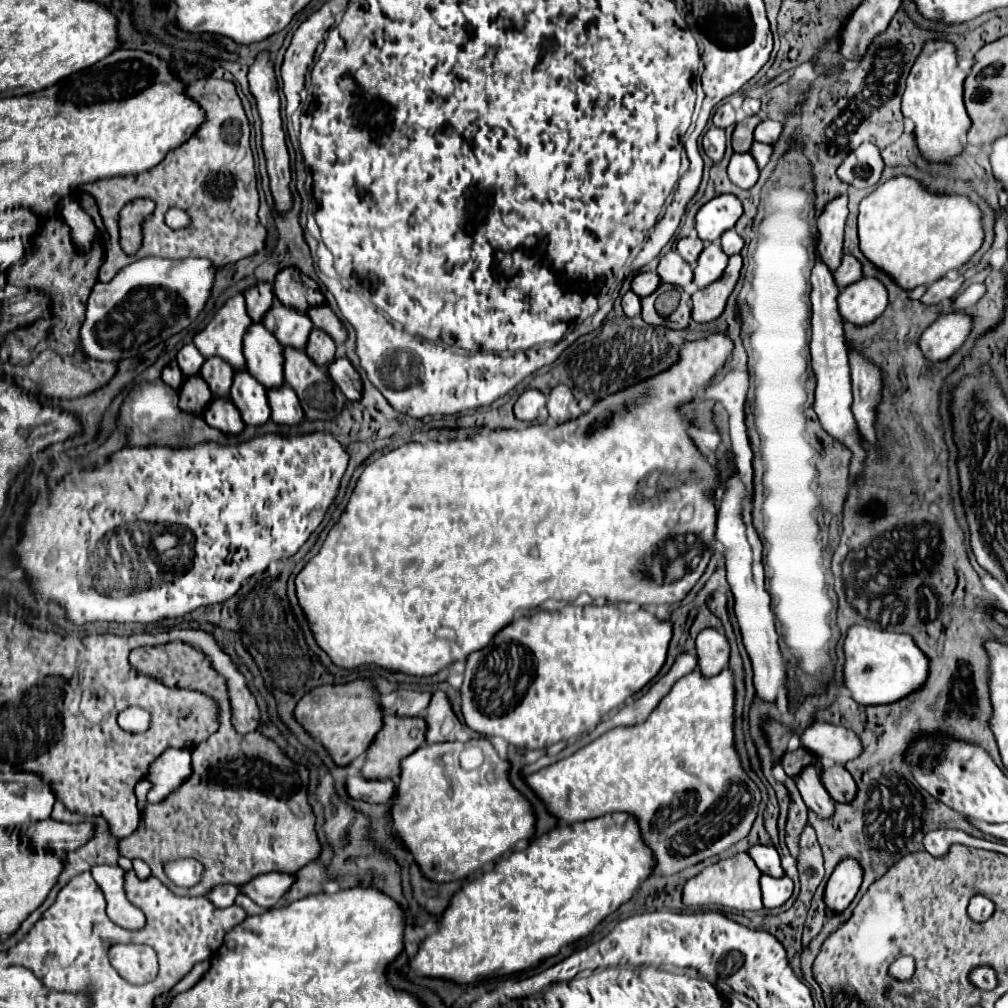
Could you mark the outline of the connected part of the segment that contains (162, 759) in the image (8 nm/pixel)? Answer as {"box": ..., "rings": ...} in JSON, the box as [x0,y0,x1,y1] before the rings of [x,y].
{"box":[146,749,190,803],"rings":[[[166,749],[148,767],[146,779],[152,783],[148,791],[148,803],[160,803],[166,795],[174,793],[186,777],[190,777],[190,751],[188,749]]]}

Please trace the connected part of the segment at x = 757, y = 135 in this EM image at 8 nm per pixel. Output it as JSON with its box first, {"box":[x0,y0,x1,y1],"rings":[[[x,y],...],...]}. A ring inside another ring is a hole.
{"box":[754,119,782,143],"rings":[[[766,119],[754,129],[754,139],[760,143],[774,143],[780,133],[782,133],[782,123]]]}

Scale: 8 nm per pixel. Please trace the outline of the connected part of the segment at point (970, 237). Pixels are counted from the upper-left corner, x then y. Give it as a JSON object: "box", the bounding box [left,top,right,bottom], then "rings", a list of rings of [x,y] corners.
{"box":[858,175,984,291],"rings":[[[898,175],[878,185],[868,197],[862,199],[860,215],[858,215],[858,235],[864,255],[874,265],[890,273],[900,287],[912,291],[918,285],[934,283],[952,269],[960,269],[982,247],[984,243],[982,209],[978,207],[976,201],[972,201],[966,195],[930,193],[920,181],[906,175]]]}

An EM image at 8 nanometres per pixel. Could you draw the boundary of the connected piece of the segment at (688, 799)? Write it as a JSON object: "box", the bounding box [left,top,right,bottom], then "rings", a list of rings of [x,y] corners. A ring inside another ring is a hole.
{"box":[526,667,762,875],"rings":[[[730,667],[714,677],[704,677],[696,669],[672,687],[644,723],[606,731],[568,759],[528,775],[526,783],[540,795],[548,809],[566,823],[586,821],[614,811],[636,815],[642,825],[642,837],[654,851],[656,869],[664,875],[678,873],[736,845],[750,833],[758,815],[762,793],[744,771],[736,749],[734,701],[736,687]]]}

